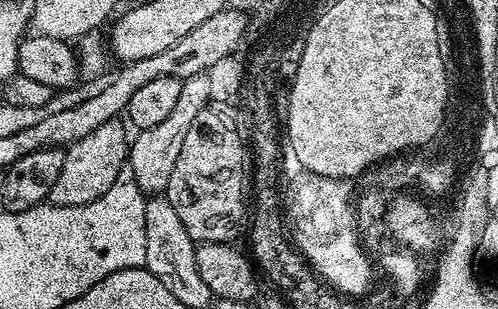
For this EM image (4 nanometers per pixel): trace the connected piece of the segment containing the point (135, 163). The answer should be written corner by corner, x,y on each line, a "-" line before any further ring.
205,72
185,78
180,87
180,99
176,102
175,109
158,126
141,130
130,141
128,164
144,194
165,194
168,179
172,179
172,171
178,167
180,147
184,147
184,139
188,135
188,127
192,127
192,119
196,119
196,115
200,115
200,111
204,111
204,107
211,104
215,96
210,76
209,72

